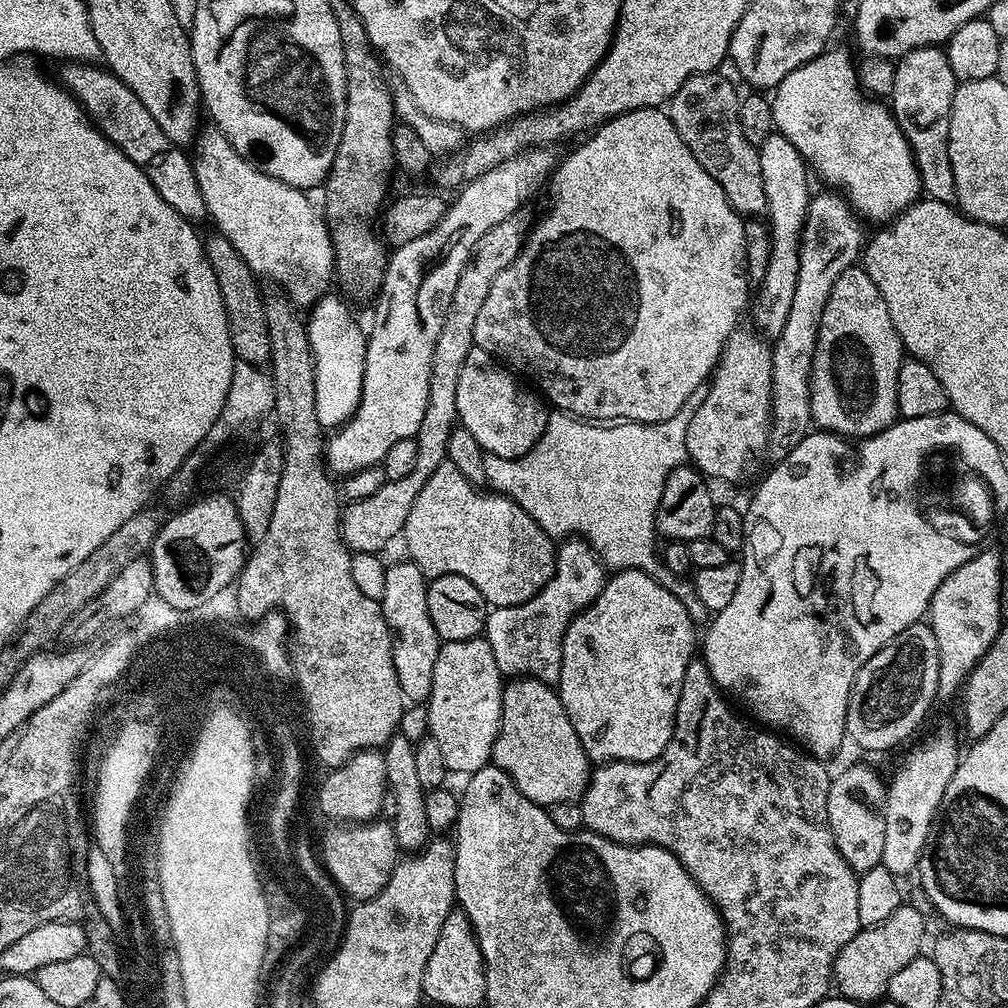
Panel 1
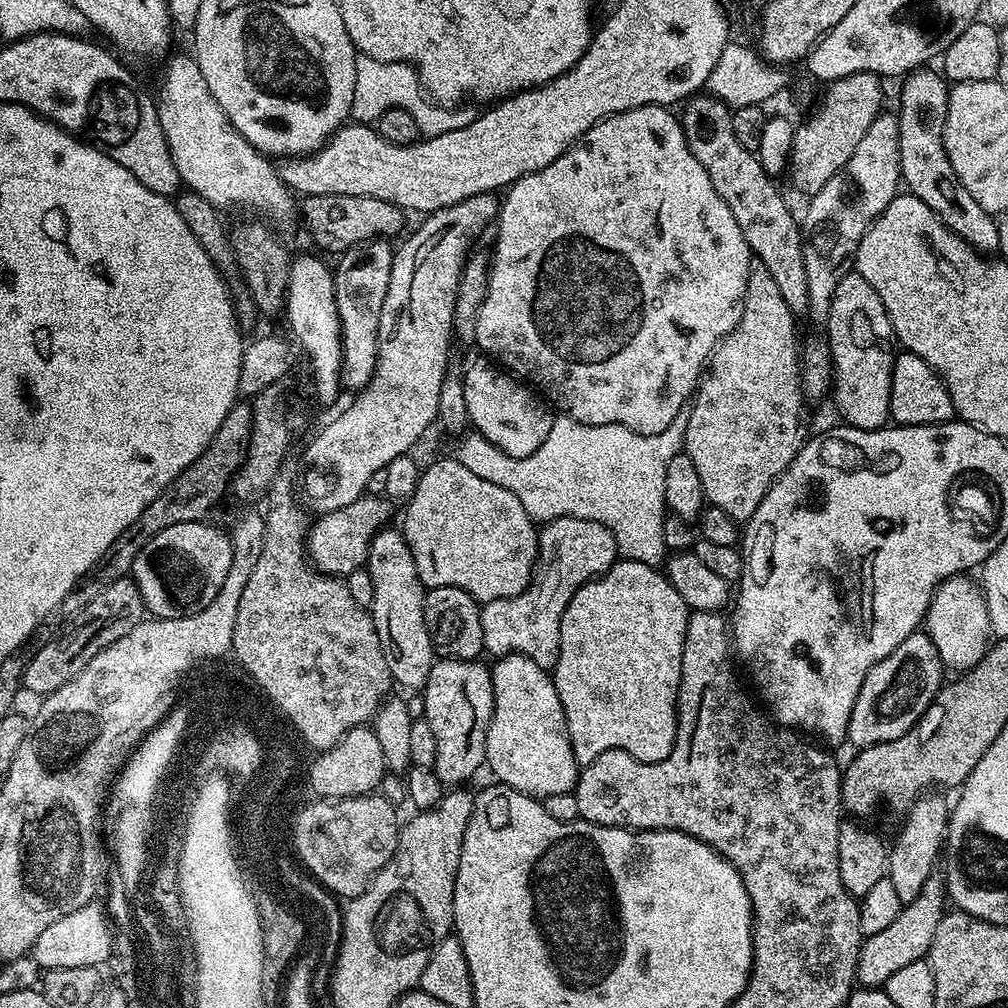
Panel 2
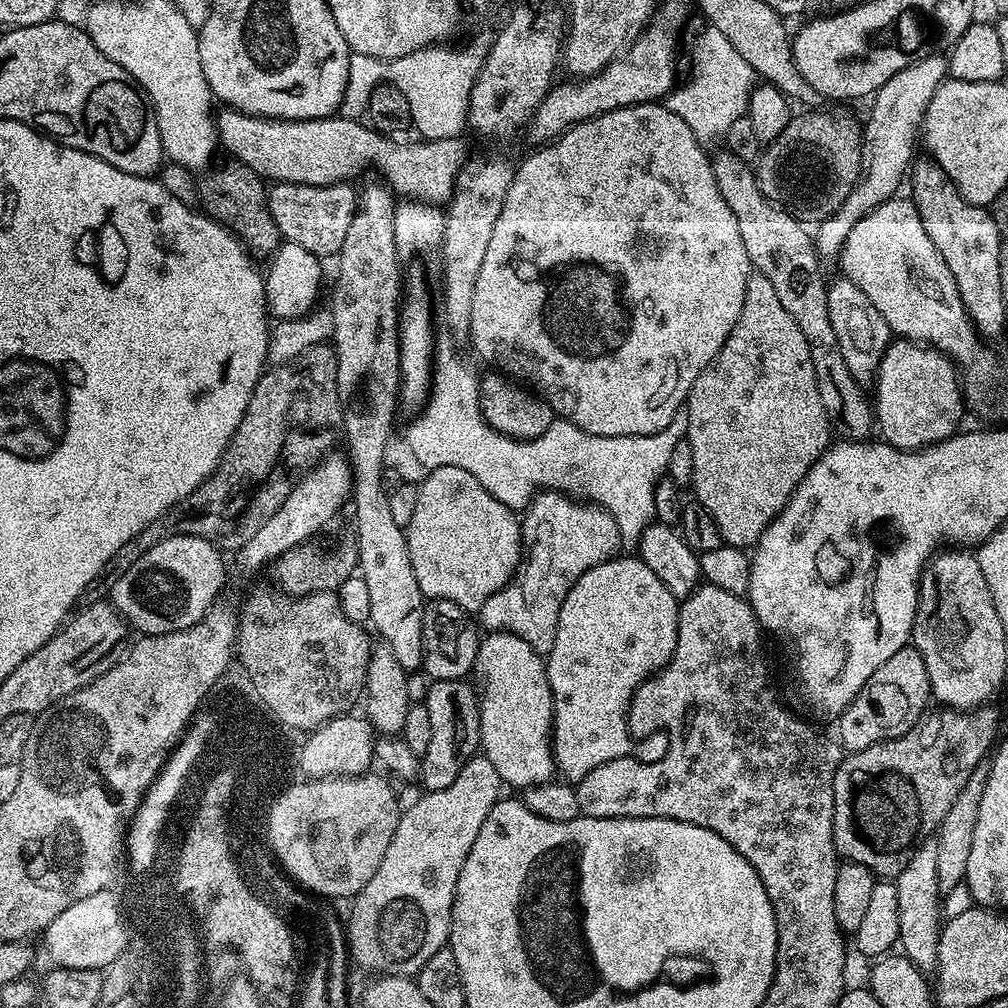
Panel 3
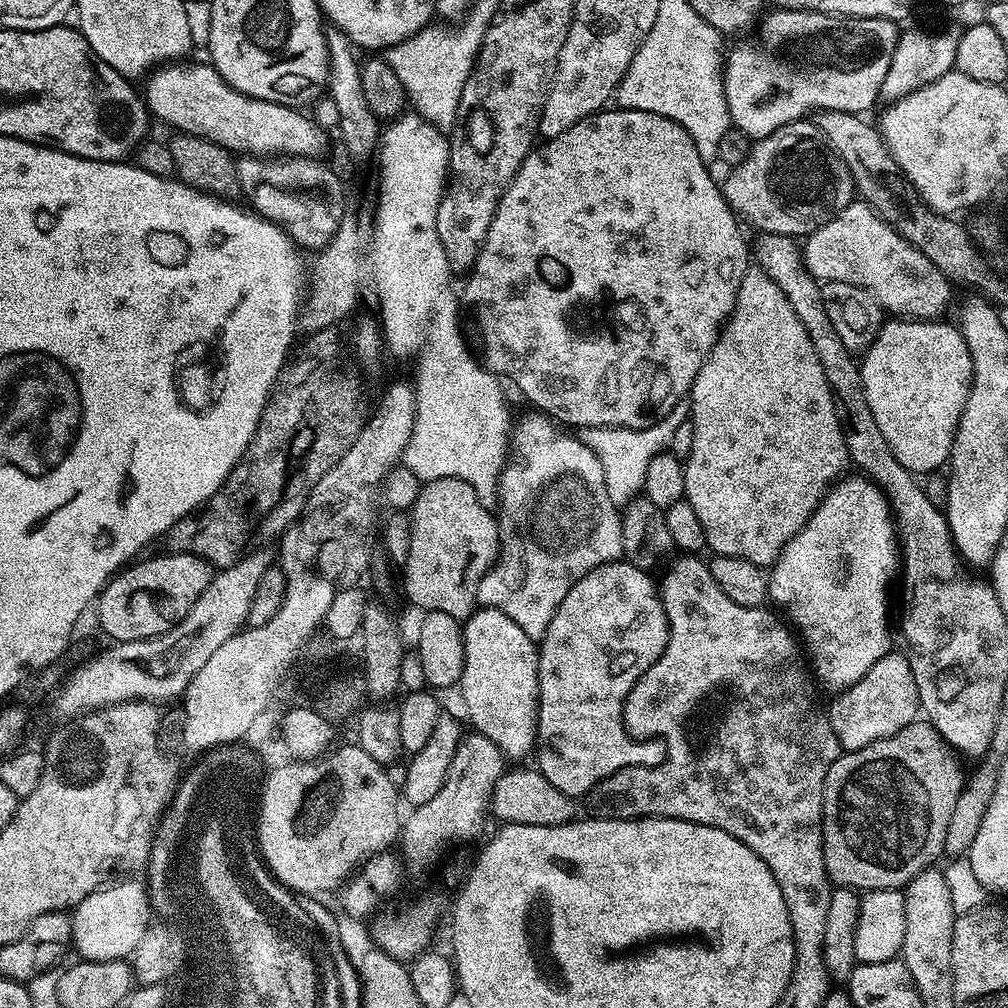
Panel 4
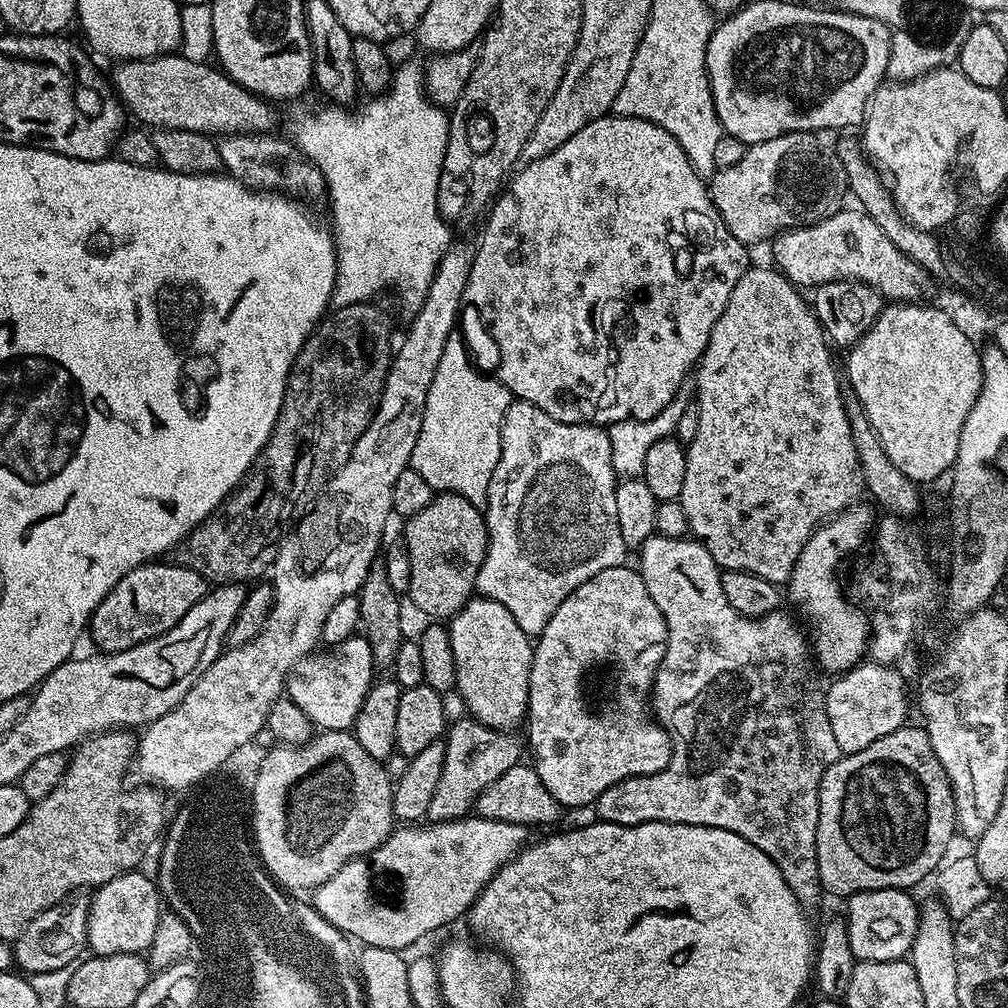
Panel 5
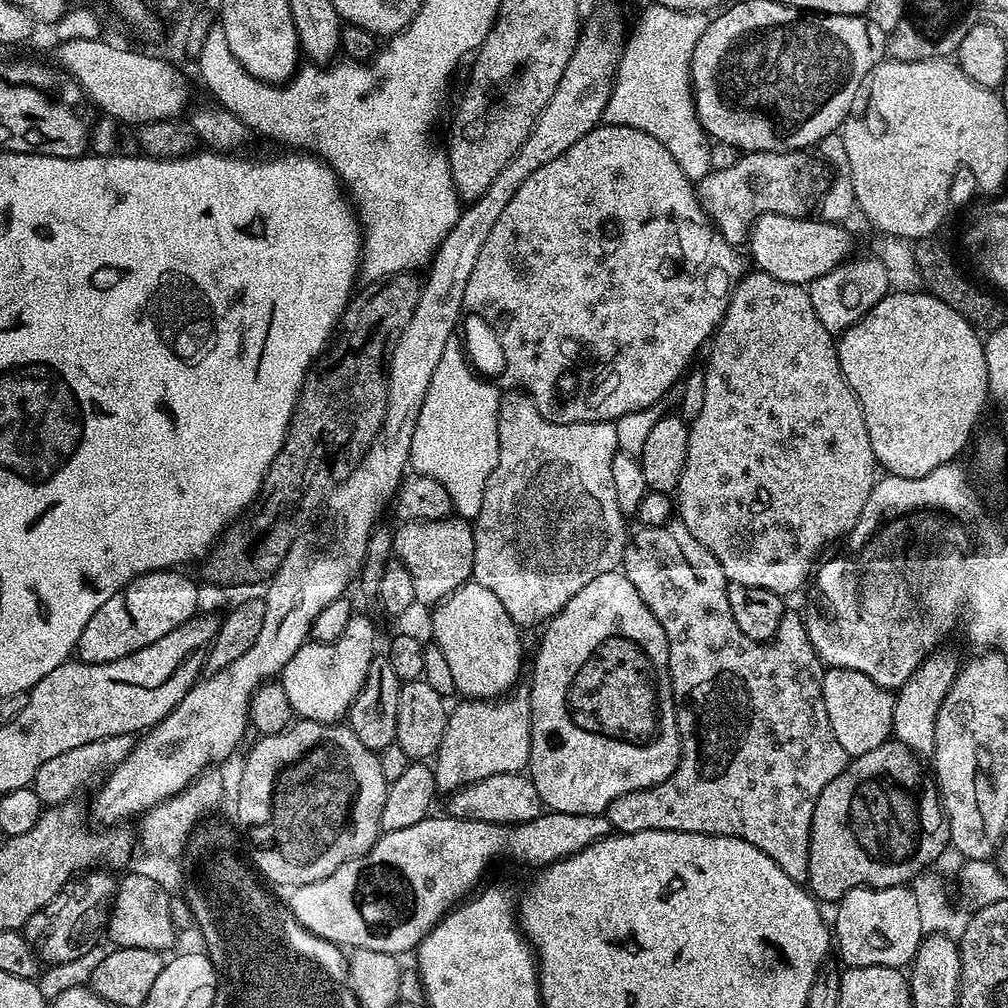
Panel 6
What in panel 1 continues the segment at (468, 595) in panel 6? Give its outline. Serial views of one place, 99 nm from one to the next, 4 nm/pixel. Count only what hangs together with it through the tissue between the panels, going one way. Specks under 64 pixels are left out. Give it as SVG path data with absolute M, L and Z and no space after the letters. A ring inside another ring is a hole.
M516 678L505 683L500 733L492 747L492 760L495 767L501 768L516 783L517 790L523 796L541 806L579 801L588 785L590 761L584 753L580 736L562 706L557 689L540 680Z

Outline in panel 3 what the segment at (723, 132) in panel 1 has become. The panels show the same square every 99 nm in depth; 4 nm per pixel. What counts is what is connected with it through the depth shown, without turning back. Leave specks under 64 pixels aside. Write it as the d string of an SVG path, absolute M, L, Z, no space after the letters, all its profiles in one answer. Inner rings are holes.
M720 150L717 156L711 157L714 178L718 182L718 190L722 190L722 198L726 198L726 206L734 210L734 218L738 218L738 234L742 234L742 246L746 246L749 265L755 271L761 272L774 286L778 294L778 302L798 322L798 330L806 334L806 342L810 346L810 358L814 362L814 374L818 382L818 394L822 398L822 406L828 415L828 422L833 429L845 440L867 441L874 432L874 408L864 397L865 389L856 381L854 374L850 374L850 366L846 366L846 358L842 358L842 346L838 346L838 334L834 334L834 322L830 322L828 309L828 284L824 280L824 272L820 269L821 257L816 255L814 236L808 232L803 223L791 212L781 210L772 201L767 200L756 181L756 173L749 165L743 164L734 154L727 150Z

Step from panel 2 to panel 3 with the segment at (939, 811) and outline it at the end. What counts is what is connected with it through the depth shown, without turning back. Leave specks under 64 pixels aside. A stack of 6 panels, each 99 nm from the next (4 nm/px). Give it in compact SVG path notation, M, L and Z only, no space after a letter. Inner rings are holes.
M935 839L927 840L910 858L906 870L894 880L898 890L899 947L910 962L928 974L936 967L938 940L942 927L942 893L938 886L938 846Z

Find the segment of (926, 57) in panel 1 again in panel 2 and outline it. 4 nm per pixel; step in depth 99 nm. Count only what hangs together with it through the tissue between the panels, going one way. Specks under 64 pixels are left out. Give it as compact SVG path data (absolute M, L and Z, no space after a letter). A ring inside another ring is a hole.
M920 66L903 77L900 88L900 178L903 187L934 210L951 232L967 240L981 253L997 249L1000 244L993 213L982 210L962 186L944 145L944 127L948 113L950 84L932 66Z

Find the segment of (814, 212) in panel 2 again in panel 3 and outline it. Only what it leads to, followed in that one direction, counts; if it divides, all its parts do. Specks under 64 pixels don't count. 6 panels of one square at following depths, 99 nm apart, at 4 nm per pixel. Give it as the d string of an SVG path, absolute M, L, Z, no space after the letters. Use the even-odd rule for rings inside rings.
M933 54L923 55L922 57L919 57L918 59L911 62L911 64L908 64L906 67L900 70L898 74L894 74L894 76L890 78L890 81L884 83L873 95L873 98L870 102L872 103L872 106L868 112L868 121L866 121L865 124L862 124L862 151L860 154L860 163L862 165L862 171L860 174L860 179L857 180L856 185L852 187L852 189L850 190L850 194L846 198L846 202L842 202L842 206L840 207L840 209L837 210L836 213L833 214L833 216L828 216L827 218L825 218L825 220L819 221L819 223L817 223L814 228L814 247L816 250L816 255L823 258L825 261L835 261L837 257L839 257L840 251L842 251L844 248L844 243L846 242L846 238L850 234L850 230L854 230L854 226L857 224L857 222L859 222L860 219L864 215L866 215L867 212L872 212L878 205L885 204L886 201L893 199L893 197L895 197L897 193L899 193L896 191L899 190L900 183L902 183L903 180L905 183L906 173L909 171L910 165L913 163L914 160L914 155L912 156L912 151L915 150L916 144L918 148L918 133L921 131L924 122L924 112L928 108L929 102L932 100L933 95L947 77L947 59L943 55L932 55Z

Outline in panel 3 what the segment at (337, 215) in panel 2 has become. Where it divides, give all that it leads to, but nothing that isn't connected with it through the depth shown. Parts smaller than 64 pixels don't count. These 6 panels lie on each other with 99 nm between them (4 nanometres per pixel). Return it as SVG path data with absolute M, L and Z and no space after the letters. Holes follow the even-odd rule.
M349 183L328 184L325 187L309 184L277 184L267 193L268 209L283 239L297 242L321 258L337 255L350 230L356 212L356 192Z

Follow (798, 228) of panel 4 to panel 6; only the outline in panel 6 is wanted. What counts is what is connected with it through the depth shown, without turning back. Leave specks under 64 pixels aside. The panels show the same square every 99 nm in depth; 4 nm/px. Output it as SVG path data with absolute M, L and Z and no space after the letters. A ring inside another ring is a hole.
M785 150L783 152L745 152L727 170L712 170L706 173L695 185L700 205L704 207L704 213L715 224L716 229L726 238L726 242L740 246L747 241L752 225L760 216L773 212L783 216L807 217L808 212L817 207L821 197L829 188L830 172L825 161L812 157L808 150Z

